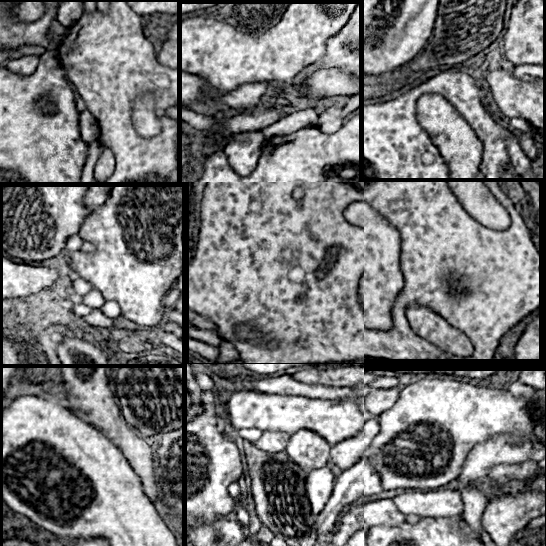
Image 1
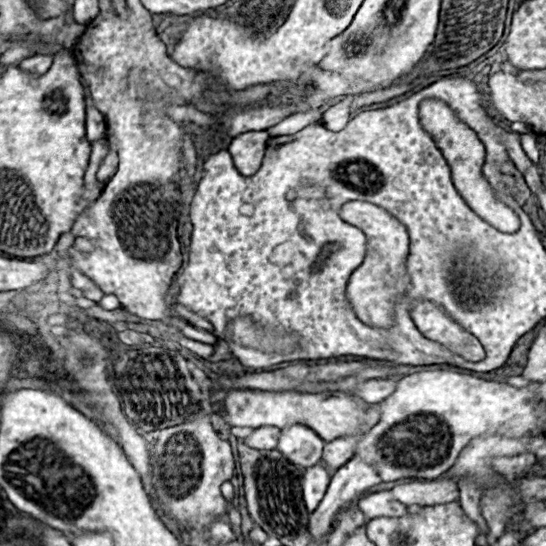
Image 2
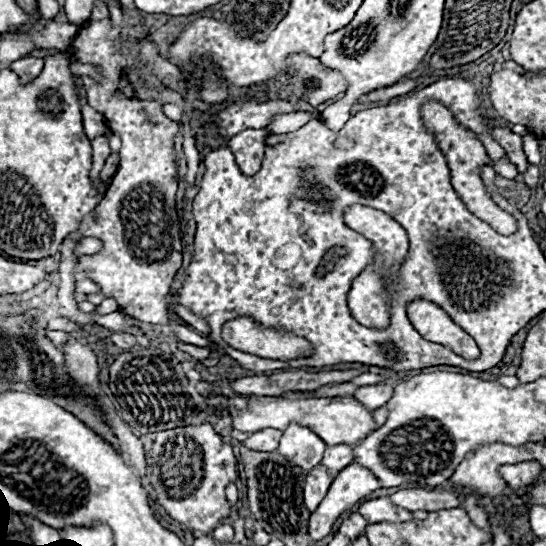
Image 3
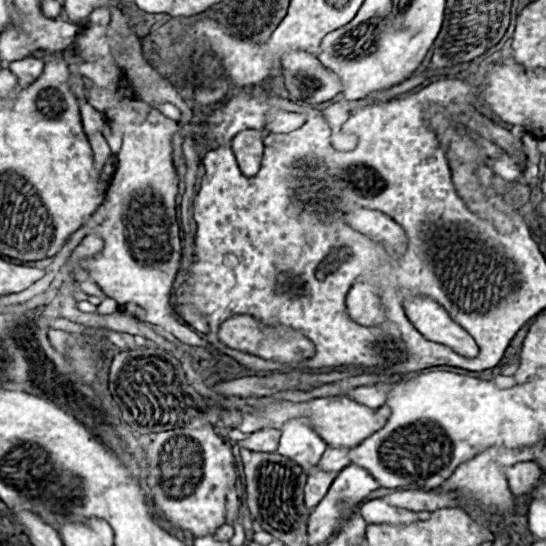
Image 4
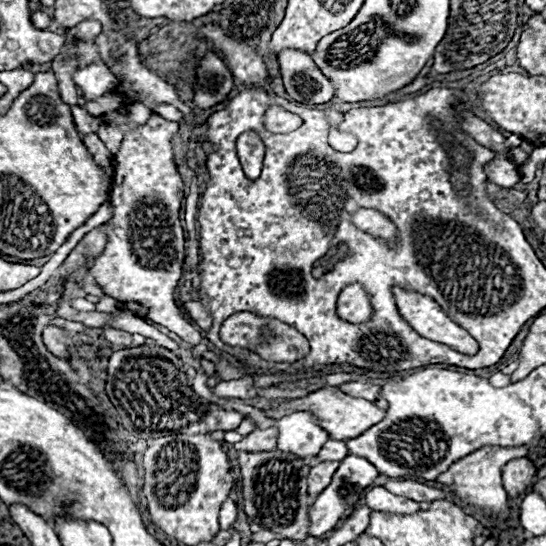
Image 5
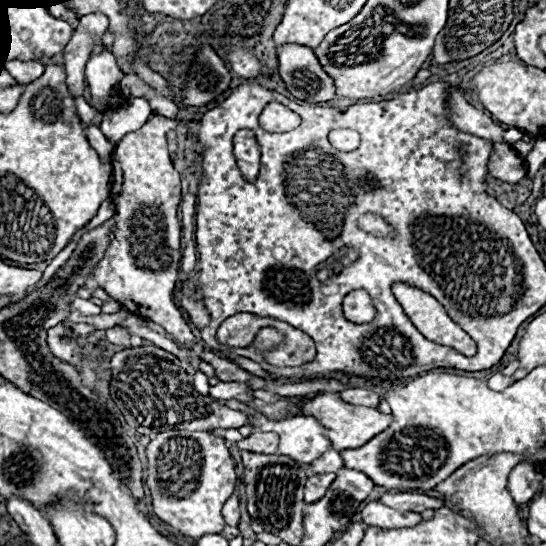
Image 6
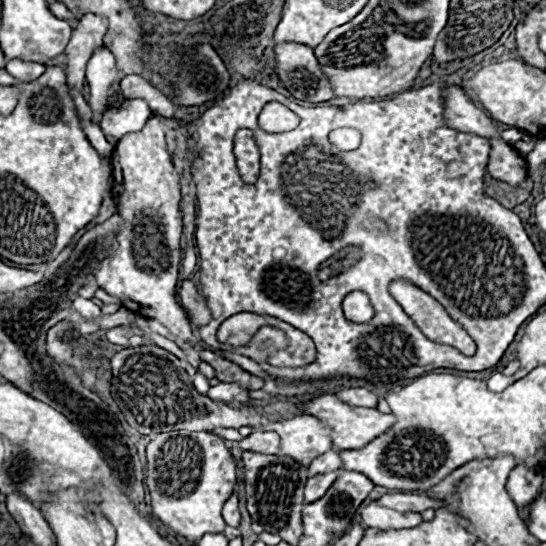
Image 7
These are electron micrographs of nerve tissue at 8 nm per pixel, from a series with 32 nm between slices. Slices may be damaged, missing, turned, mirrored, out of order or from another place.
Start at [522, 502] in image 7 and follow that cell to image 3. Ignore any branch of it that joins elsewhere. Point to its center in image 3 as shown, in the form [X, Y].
[522, 476]

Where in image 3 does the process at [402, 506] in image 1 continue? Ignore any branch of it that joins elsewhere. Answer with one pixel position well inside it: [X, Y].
[415, 500]

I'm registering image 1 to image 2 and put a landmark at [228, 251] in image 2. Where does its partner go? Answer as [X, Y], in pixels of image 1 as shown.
[236, 250]

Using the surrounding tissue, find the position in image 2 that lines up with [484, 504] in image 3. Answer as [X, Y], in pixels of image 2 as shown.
[478, 497]

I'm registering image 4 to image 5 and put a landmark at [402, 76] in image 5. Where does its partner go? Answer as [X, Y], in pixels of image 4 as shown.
[404, 70]

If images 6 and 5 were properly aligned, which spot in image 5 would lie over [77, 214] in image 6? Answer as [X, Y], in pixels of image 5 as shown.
[77, 213]

